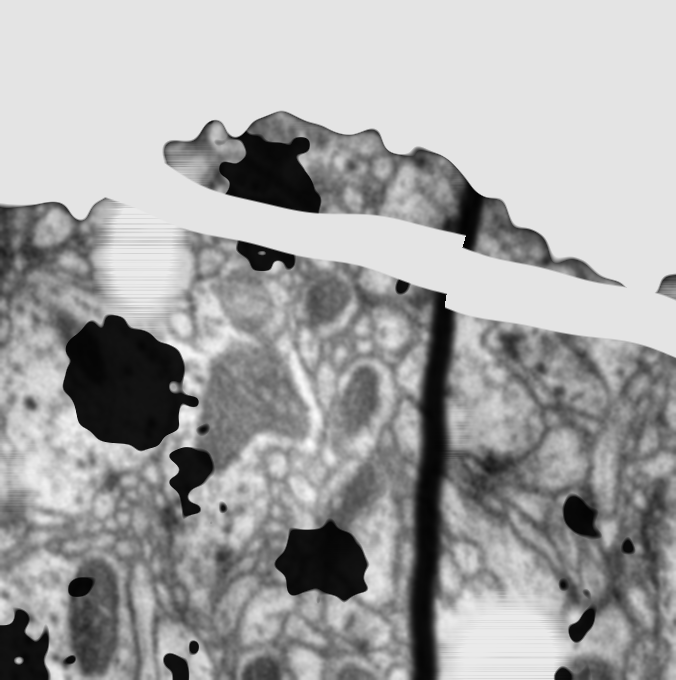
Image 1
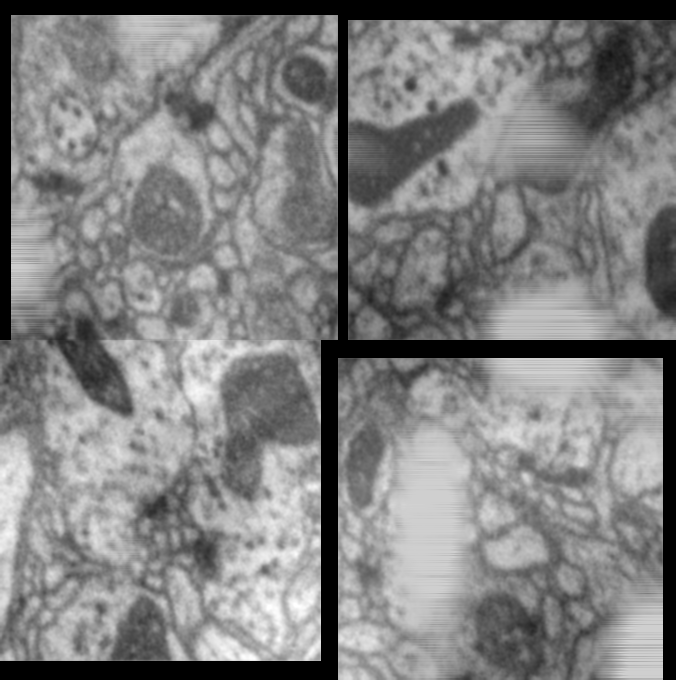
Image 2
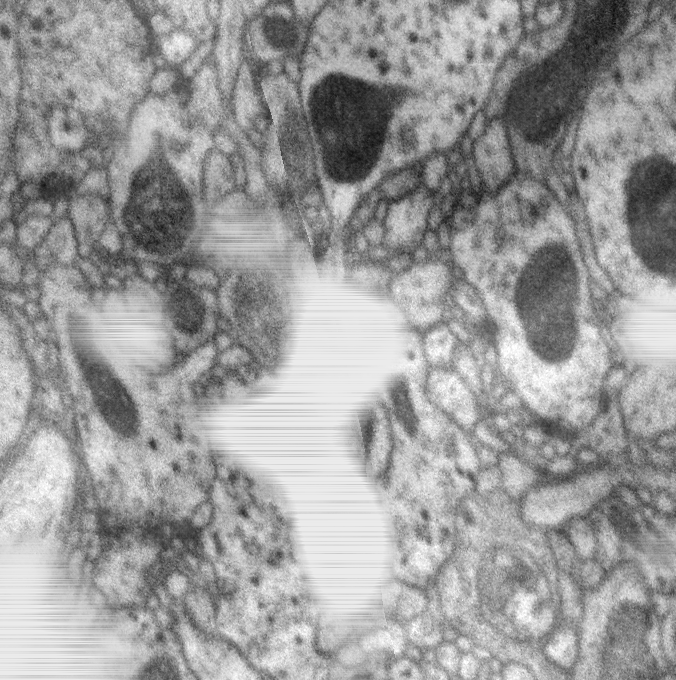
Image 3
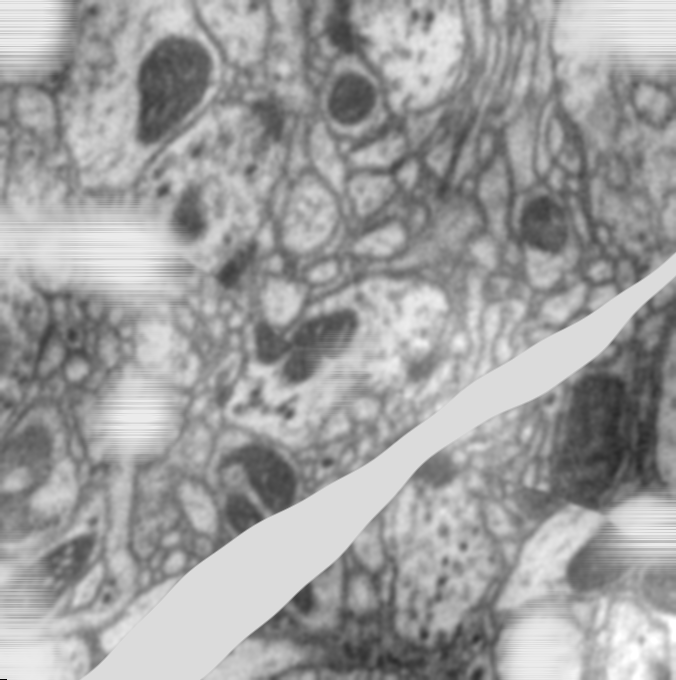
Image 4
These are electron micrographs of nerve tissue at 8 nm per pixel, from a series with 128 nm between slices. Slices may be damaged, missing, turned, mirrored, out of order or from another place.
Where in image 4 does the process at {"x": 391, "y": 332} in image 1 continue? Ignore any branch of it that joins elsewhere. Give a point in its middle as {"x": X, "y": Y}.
{"x": 312, "y": 215}

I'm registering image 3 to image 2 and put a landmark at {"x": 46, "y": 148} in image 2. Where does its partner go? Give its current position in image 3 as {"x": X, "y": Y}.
{"x": 41, "y": 154}

